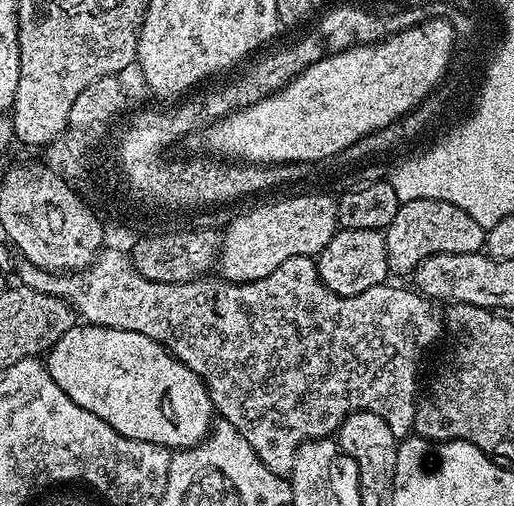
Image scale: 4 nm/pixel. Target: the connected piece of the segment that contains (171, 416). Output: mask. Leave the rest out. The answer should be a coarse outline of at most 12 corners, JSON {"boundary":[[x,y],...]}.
{"boundary":[[78,322],[44,363],[124,438],[206,439],[202,378],[144,334]]}

